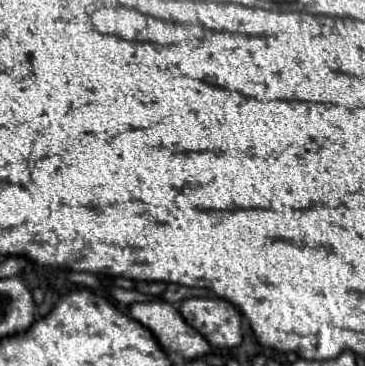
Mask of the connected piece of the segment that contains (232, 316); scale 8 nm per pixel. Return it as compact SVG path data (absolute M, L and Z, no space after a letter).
M190 297L182 301L180 315L214 349L232 349L242 343L240 311L220 297Z

